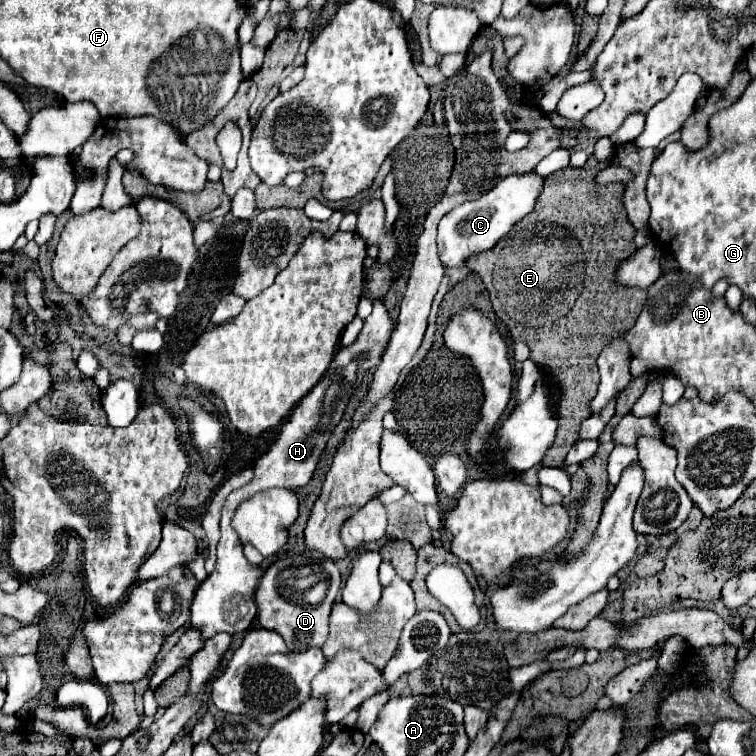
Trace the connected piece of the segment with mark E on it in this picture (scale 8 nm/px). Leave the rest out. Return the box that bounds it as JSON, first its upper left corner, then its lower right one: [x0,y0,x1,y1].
[468,156,646,468]

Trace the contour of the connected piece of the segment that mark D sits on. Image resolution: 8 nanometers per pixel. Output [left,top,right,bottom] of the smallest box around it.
[256,560,342,652]

